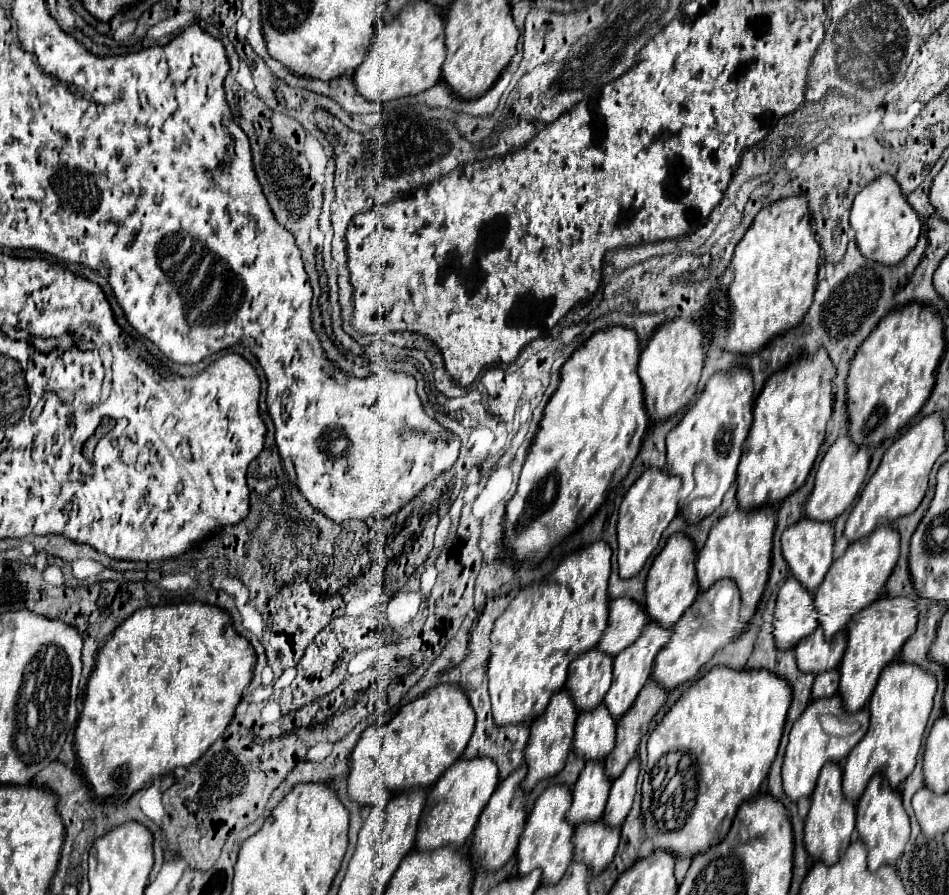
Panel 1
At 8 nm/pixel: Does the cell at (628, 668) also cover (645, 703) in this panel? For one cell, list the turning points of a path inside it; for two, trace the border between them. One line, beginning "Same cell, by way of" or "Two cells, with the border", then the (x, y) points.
Two cells, with the border (617, 721), (632, 707), (640, 690), (652, 678)

